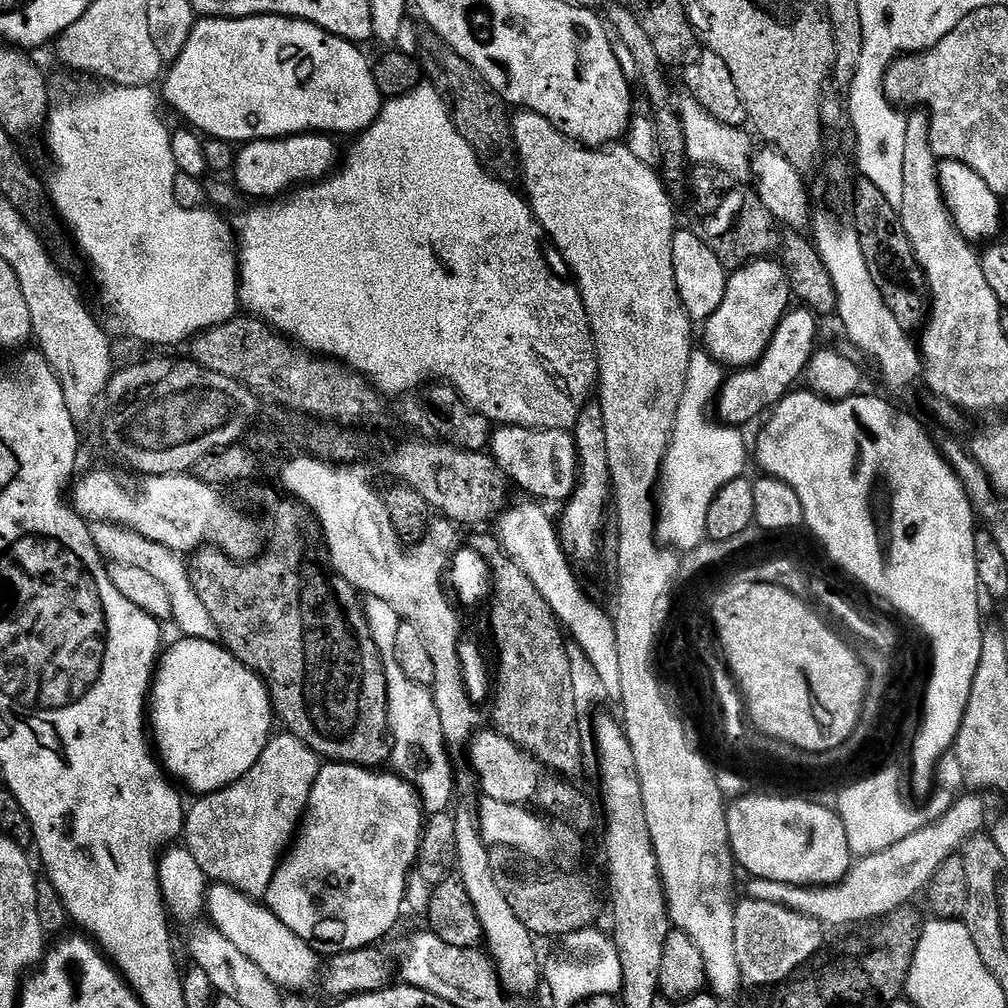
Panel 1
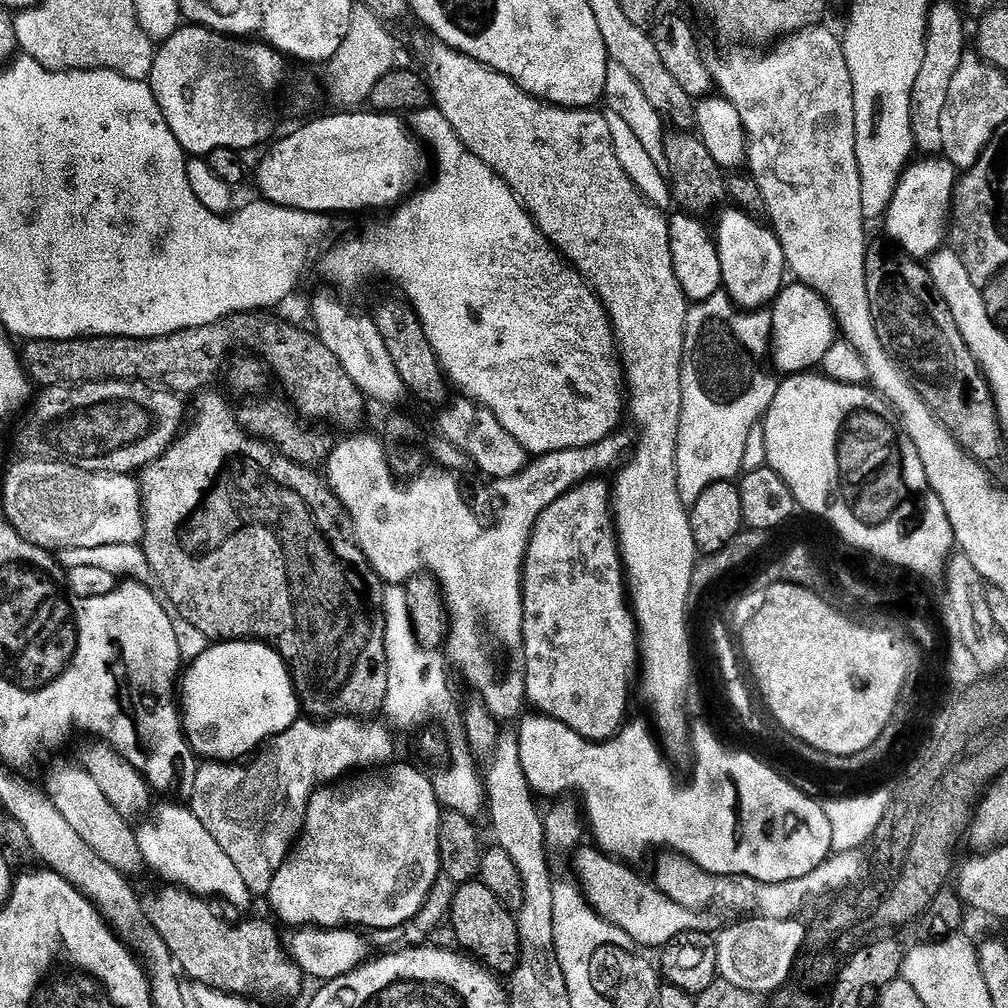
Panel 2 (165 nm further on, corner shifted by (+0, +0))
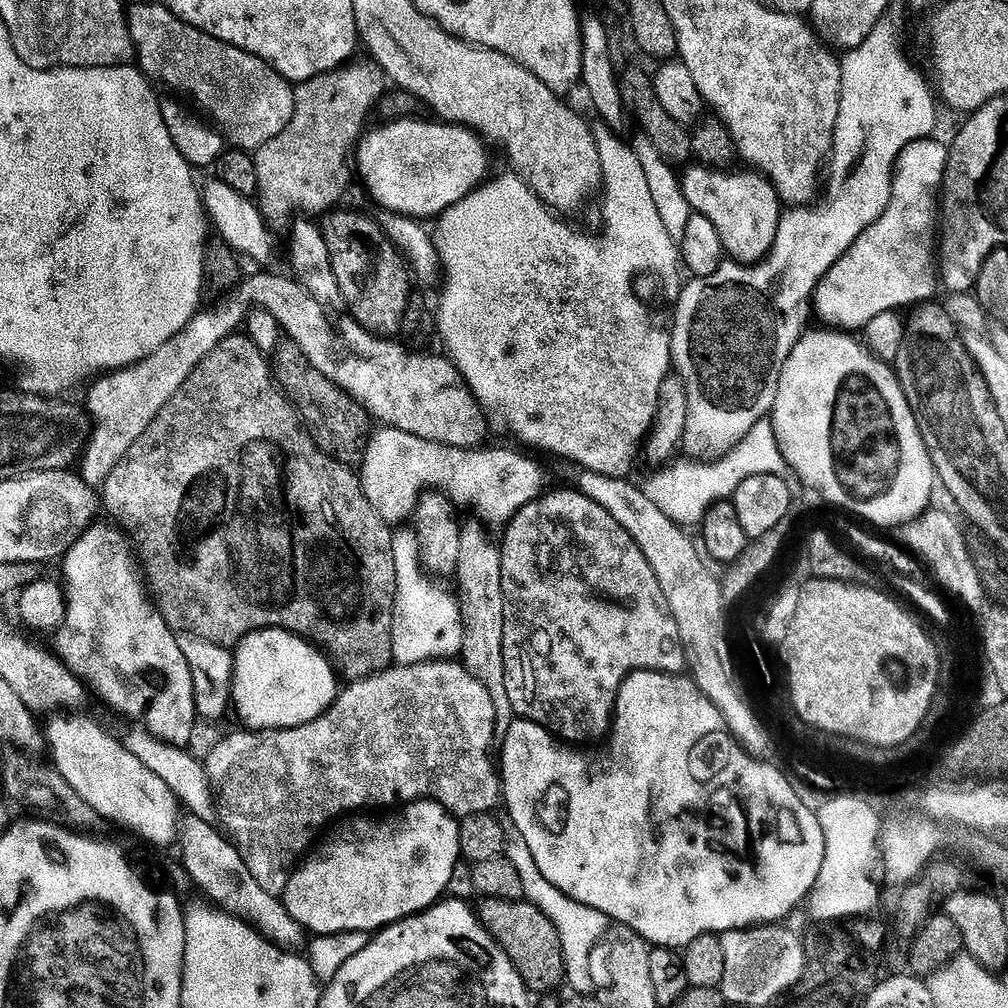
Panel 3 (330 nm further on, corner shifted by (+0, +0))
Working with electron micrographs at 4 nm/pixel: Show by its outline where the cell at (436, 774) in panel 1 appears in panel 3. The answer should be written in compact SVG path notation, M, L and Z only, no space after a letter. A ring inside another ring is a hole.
M512 830L507 833L504 841L504 850L510 862L522 874L522 882L527 899L531 903L537 904L554 922L558 930L558 938L562 942L562 954L564 955L565 981L571 986L572 992L577 995L589 995L593 991L592 979L589 974L590 954L599 946L604 935L610 931L610 921L606 914L562 894L558 886L546 882L542 870L538 870L538 862L534 862L534 854L530 854L530 846L526 846L526 838L522 834Z

